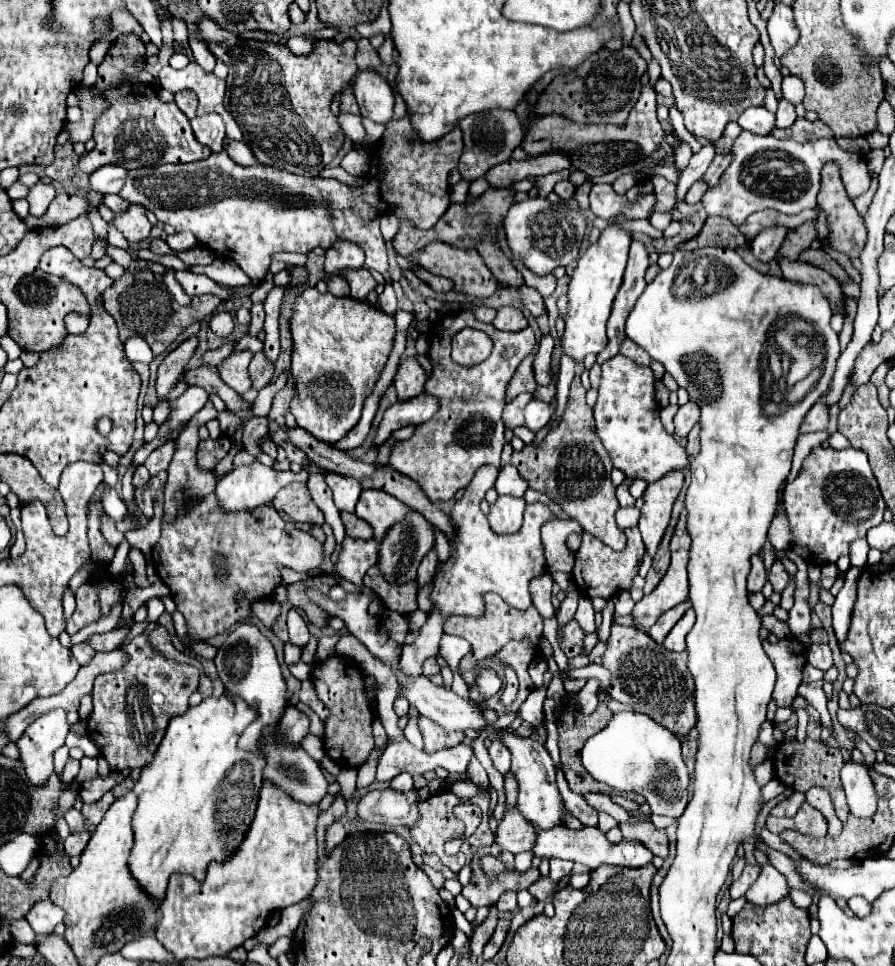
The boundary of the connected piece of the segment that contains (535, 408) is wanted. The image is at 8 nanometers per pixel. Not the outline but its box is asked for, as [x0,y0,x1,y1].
[525,399,553,431]

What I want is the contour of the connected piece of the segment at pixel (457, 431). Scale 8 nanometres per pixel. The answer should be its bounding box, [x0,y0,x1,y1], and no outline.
[389,309,537,501]

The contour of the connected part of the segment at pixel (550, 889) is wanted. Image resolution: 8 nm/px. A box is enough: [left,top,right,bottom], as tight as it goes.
[530,877,557,901]

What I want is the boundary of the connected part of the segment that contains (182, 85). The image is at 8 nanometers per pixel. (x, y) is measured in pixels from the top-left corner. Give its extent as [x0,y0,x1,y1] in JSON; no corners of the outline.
[159,63,241,141]

